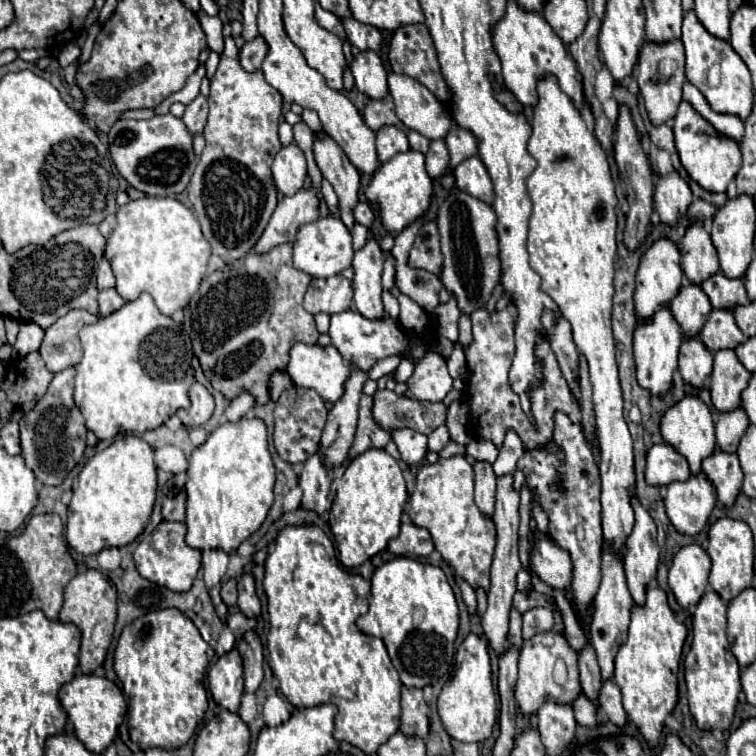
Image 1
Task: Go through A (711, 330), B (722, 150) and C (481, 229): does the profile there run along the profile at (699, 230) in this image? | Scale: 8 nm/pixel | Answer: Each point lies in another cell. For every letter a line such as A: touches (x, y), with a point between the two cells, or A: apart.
A: apart
B: apart
C: apart

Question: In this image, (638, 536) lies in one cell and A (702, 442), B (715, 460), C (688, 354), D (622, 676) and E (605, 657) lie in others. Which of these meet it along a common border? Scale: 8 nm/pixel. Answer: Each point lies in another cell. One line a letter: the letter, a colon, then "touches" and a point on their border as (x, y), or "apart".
A: apart
B: apart
C: apart
D: touches (645, 597)
E: touches (626, 582)

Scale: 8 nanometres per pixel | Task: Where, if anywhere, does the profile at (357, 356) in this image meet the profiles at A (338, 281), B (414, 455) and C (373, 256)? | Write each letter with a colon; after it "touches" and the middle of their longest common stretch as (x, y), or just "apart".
A: touches (341, 311)
B: apart
C: touches (367, 317)

